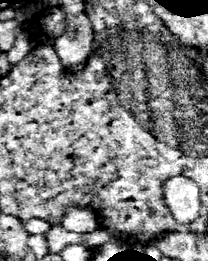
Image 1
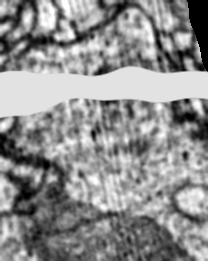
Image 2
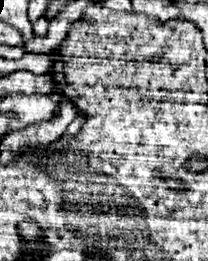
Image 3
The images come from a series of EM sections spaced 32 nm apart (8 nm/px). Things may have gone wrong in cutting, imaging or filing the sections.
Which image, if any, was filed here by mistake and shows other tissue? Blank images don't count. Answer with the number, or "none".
none

